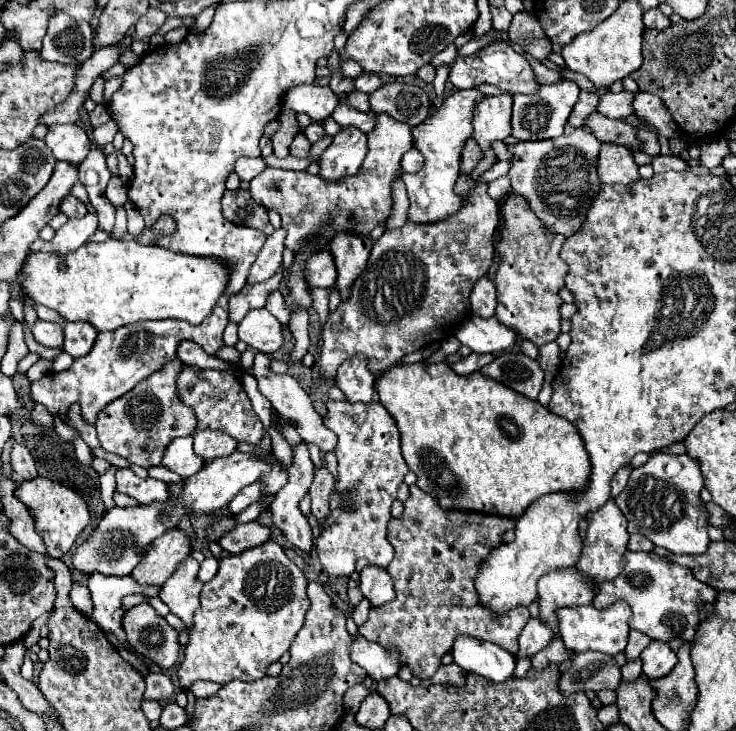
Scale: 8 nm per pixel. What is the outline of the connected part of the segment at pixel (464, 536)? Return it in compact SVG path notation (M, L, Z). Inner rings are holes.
M410 485L410 497L404 501L402 517L392 517L388 521L388 541L394 547L394 559L388 565L388 573L394 579L396 599L390 603L380 605L380 609L370 609L368 621L358 629L370 641L378 641L380 645L396 645L400 649L400 661L408 663L414 675L422 679L430 679L440 663L442 655L450 651L452 641L456 635L466 633L476 639L492 641L508 653L516 655L518 649L518 635L526 621L530 619L528 607L508 609L504 617L492 617L484 605L480 605L480 597L476 597L476 587L472 585L480 565L488 559L490 551L502 543L502 535L508 529L516 527L516 519L480 513L480 511L460 511L460 509L444 509L432 499L428 493L420 491L418 485Z

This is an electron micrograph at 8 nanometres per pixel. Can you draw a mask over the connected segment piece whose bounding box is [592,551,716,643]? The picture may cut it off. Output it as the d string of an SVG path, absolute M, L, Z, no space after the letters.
M626 551L624 569L610 581L600 583L594 607L604 609L616 599L624 599L632 607L630 627L656 641L670 641L674 637L692 641L698 627L698 605L704 601L716 601L716 593L710 585L698 581L688 567L668 561L656 553Z

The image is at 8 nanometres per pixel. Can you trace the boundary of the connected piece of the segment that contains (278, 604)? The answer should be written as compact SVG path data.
M274 541L248 549L240 555L222 557L216 577L204 583L204 589L200 593L202 607L194 613L194 629L186 645L184 661L178 669L180 685L188 689L190 683L196 683L200 679L212 679L216 683L230 683L234 679L240 681L262 679L268 667L290 649L296 633L304 625L304 617L310 609L306 587L308 587L306 575L294 565L294 561L286 557L284 549Z

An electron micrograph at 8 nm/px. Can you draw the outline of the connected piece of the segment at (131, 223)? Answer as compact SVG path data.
M126 199L124 209L128 211L128 231L132 235L140 235L140 231L144 229L144 217L140 217L140 211L136 209L136 205L132 205L132 201Z

